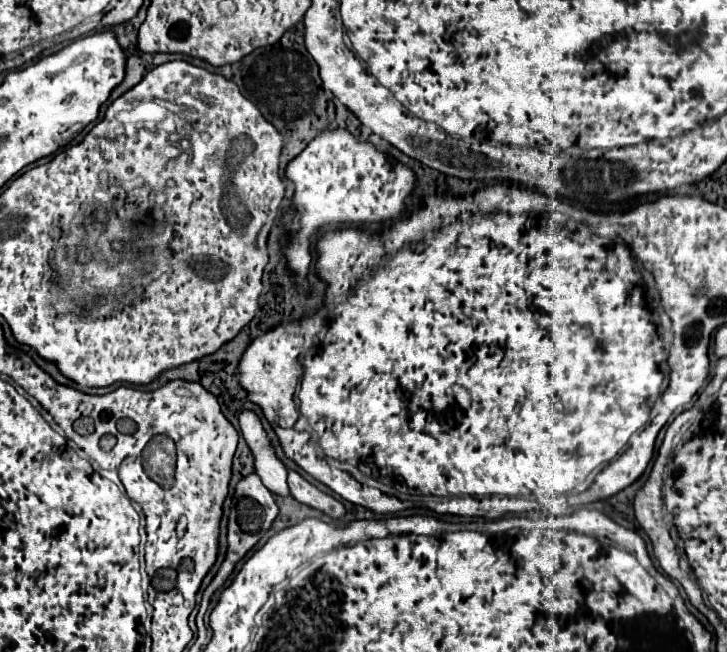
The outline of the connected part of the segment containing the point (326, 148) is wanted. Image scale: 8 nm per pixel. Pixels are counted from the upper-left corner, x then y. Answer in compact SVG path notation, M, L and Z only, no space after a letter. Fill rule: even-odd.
M325 130L319 138L315 138L295 160L289 162L287 166L287 178L295 184L295 194L293 194L293 204L299 210L301 216L301 228L291 236L289 248L287 248L287 260L289 260L289 270L295 276L295 282L303 278L309 272L311 264L311 236L315 230L323 224L337 224L337 222L353 222L353 224L363 224L363 222L383 222L383 220L393 220L397 218L403 208L405 208L405 198L415 186L415 174L397 162L391 162L391 158L383 152L379 152L373 144L369 142L359 142L353 134L347 130Z

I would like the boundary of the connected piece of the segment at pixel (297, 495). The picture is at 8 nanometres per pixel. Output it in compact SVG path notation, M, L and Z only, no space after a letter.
M289 472L289 488L291 488L291 496L297 502L311 506L335 520L345 516L345 508L341 502L337 502L333 496L327 496L325 492L317 490L313 484L309 484L305 478L301 478L297 472Z

